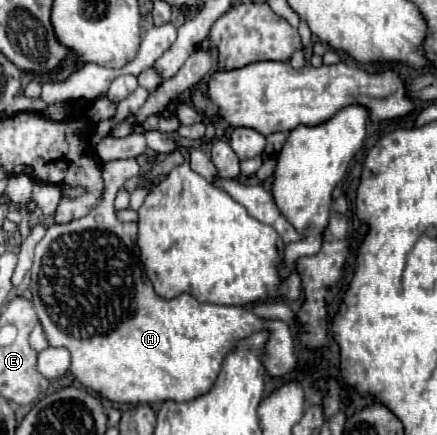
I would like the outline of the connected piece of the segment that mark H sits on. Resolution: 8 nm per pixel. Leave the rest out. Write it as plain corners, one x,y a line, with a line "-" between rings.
122,158
112,162
102,162
104,192
98,204
82,218
66,224
50,224
44,238
36,246
34,266
32,266
32,304
36,314
50,338
50,346
66,346
72,354
72,374
74,378
112,402
120,404
152,404
152,402
186,402
200,394
206,394
222,368
224,358
236,348
236,344
256,332
268,332
268,342
262,354
262,366
268,376
282,378
288,372
312,374
320,358
314,358
308,366
300,366
294,352
292,330
282,320
268,320
256,316
246,306
218,306
200,304
190,294
180,294
178,298
160,298
150,280
146,278
140,264
140,250
136,246
138,224
120,222
114,212
114,198
122,182
136,176
140,166
134,158

